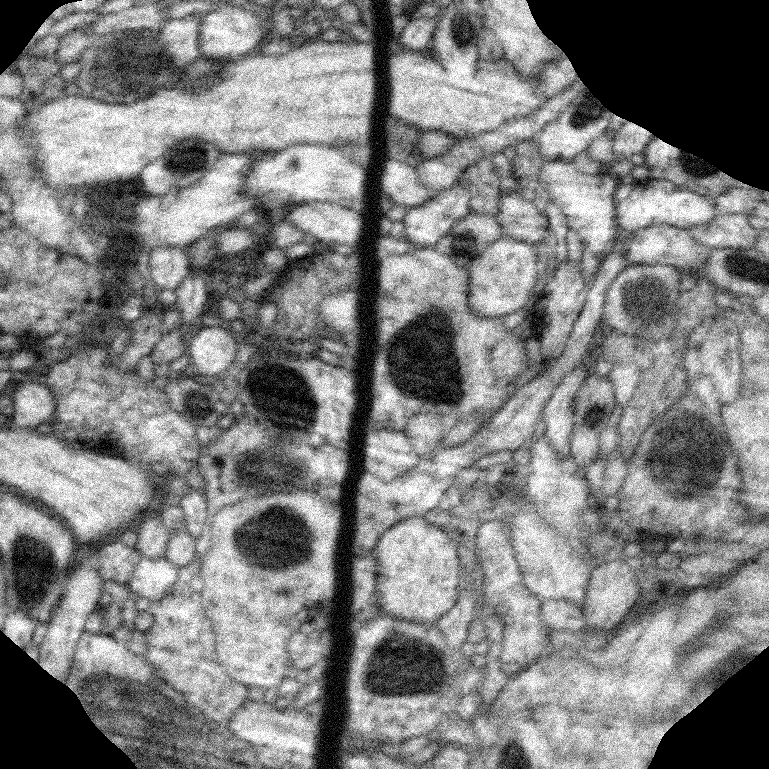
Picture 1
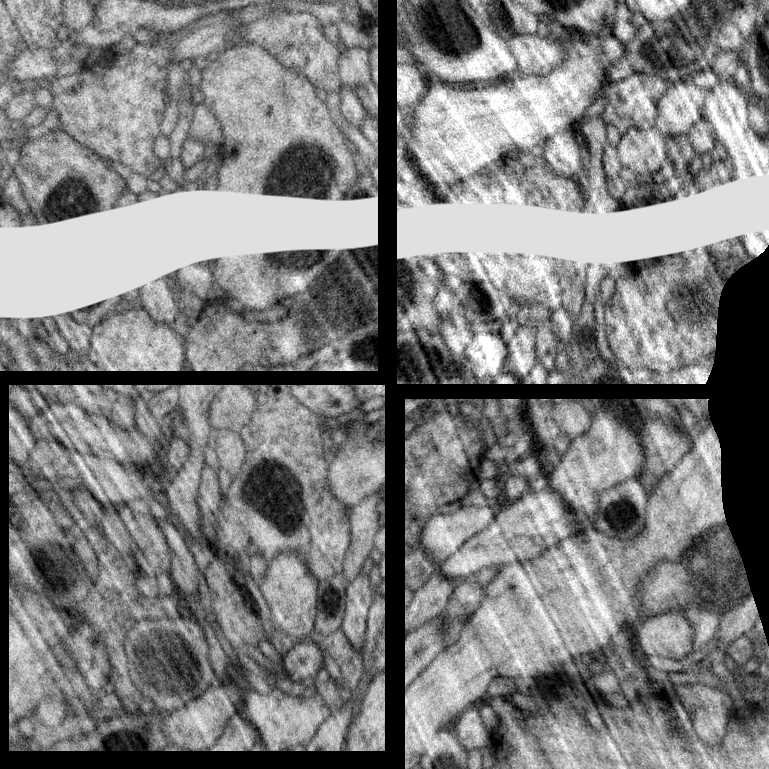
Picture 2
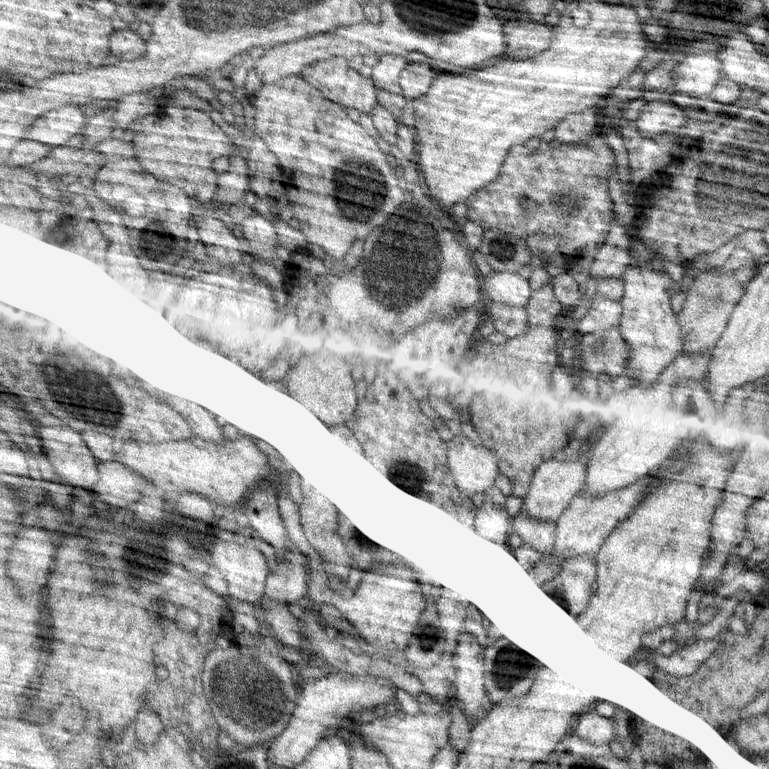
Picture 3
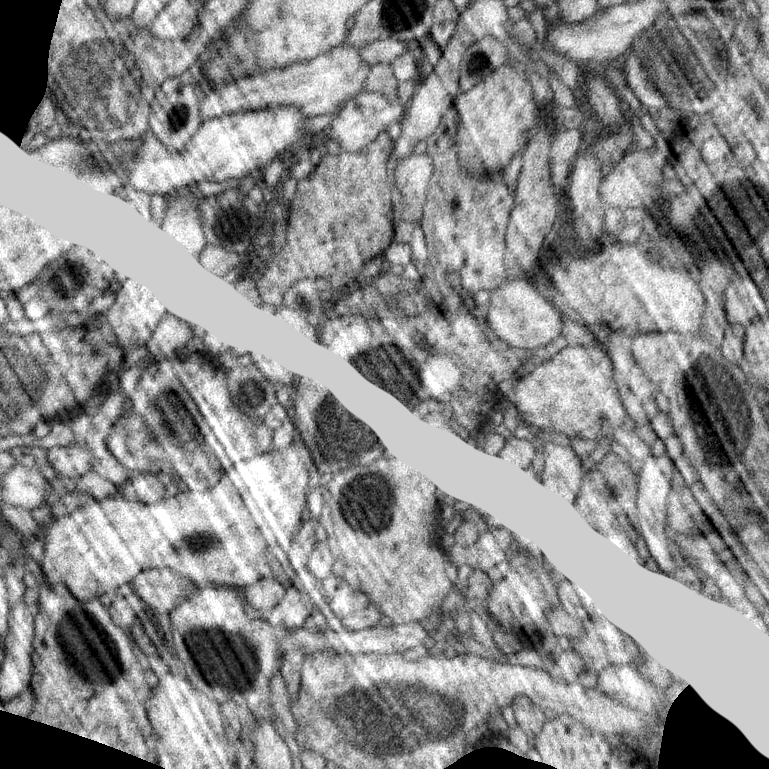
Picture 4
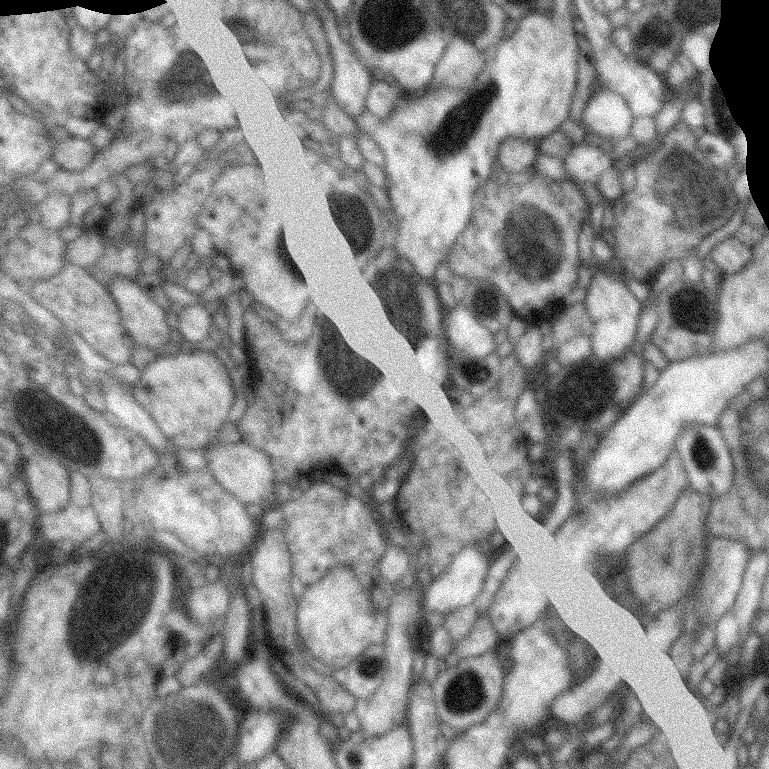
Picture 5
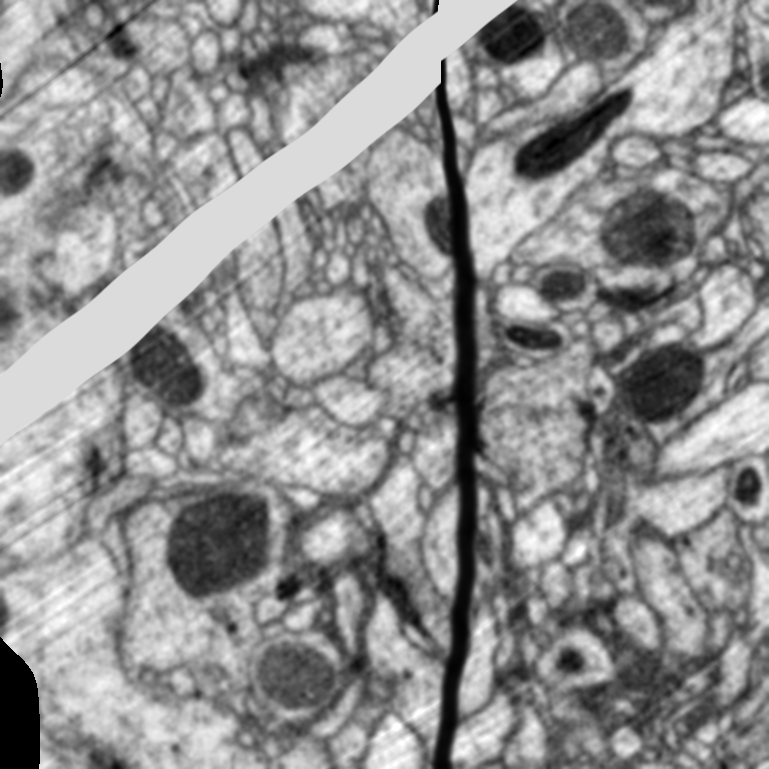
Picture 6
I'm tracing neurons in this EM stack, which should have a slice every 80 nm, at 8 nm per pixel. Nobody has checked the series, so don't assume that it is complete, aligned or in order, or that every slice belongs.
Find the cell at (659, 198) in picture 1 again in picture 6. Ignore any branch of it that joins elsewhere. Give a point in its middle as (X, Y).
(396, 758)

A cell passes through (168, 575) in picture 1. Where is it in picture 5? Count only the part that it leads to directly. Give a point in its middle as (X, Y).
(351, 84)

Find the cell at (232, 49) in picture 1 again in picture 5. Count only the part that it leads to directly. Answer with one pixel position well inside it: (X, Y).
(724, 573)

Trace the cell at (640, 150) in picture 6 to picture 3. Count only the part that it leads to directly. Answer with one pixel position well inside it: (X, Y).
(580, 126)

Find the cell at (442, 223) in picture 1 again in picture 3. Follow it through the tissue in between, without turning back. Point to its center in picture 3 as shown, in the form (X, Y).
(470, 657)

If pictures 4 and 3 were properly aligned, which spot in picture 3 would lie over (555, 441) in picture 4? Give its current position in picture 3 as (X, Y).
(229, 259)

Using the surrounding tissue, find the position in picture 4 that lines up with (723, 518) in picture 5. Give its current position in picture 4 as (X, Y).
(177, 56)

